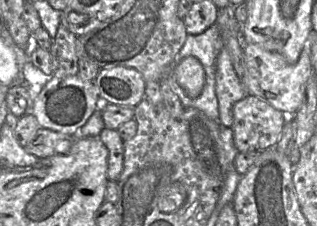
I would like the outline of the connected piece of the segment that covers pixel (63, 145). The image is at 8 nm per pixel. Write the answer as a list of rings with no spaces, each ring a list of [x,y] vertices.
[[[39,127],[34,138],[24,148],[39,158],[63,155],[69,152],[77,137]]]

